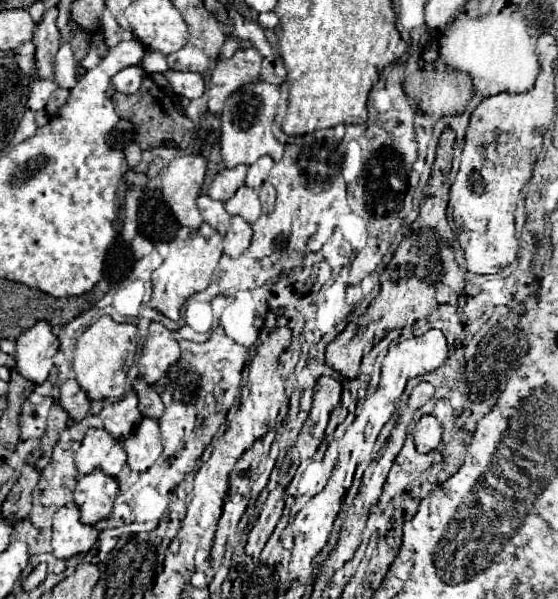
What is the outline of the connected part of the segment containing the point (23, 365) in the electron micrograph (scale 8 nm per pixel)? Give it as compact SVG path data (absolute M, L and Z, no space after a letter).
M36 321L16 339L16 367L32 383L44 383L54 367L52 357L58 353L58 339L46 321Z

